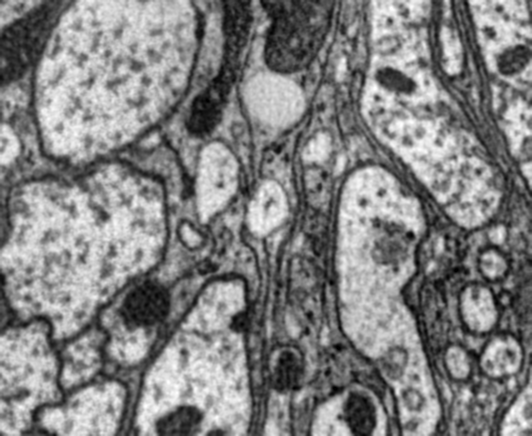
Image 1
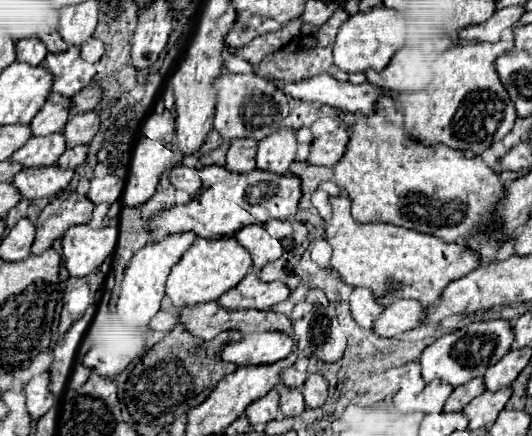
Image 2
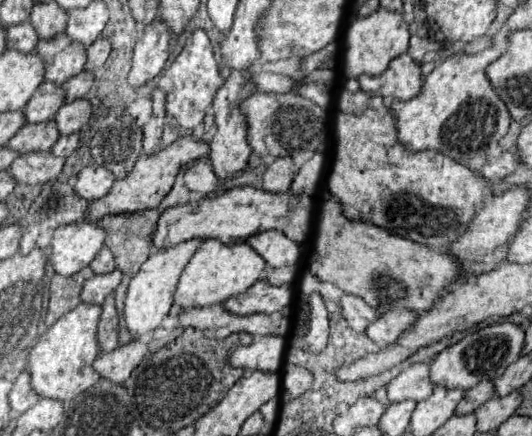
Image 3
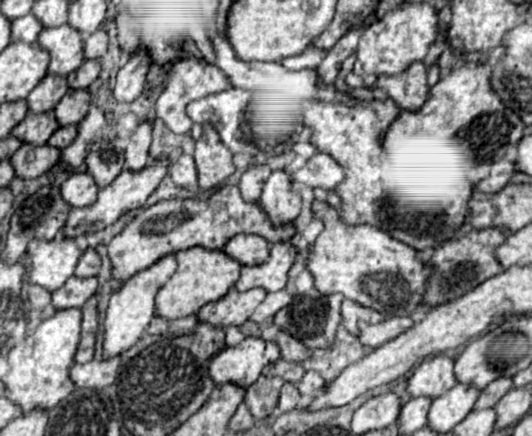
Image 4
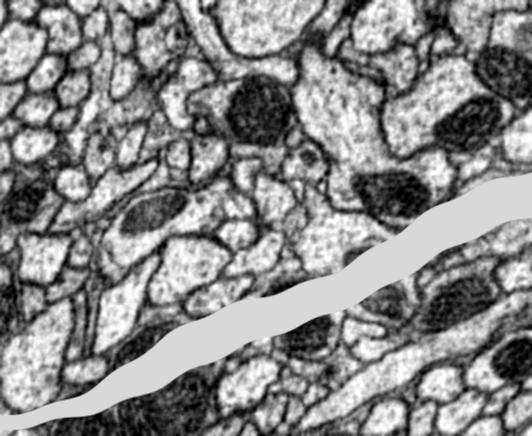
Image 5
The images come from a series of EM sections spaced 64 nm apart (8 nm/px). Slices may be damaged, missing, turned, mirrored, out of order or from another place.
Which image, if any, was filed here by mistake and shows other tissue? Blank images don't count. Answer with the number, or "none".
1

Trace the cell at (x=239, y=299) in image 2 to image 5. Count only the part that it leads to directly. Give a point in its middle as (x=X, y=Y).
(x=217, y=299)

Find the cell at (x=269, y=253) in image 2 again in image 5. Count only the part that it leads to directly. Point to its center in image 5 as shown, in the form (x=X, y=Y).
(x=237, y=235)

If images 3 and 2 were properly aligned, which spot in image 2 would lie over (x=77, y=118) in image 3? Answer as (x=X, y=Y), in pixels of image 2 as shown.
(x=88, y=128)

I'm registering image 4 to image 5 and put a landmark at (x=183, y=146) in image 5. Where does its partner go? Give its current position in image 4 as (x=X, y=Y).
(x=187, y=158)

